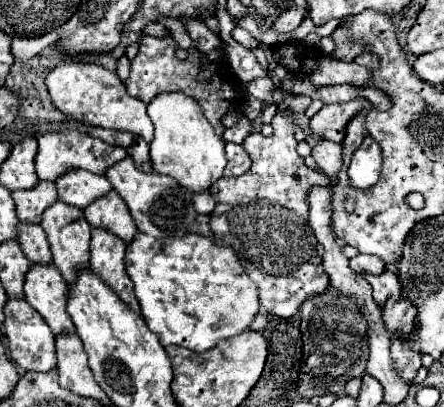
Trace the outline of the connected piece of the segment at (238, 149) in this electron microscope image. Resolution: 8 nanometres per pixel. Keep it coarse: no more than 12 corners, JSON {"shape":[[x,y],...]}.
{"shape":[[225,145],[225,177],[243,175],[251,159],[241,145]]}

